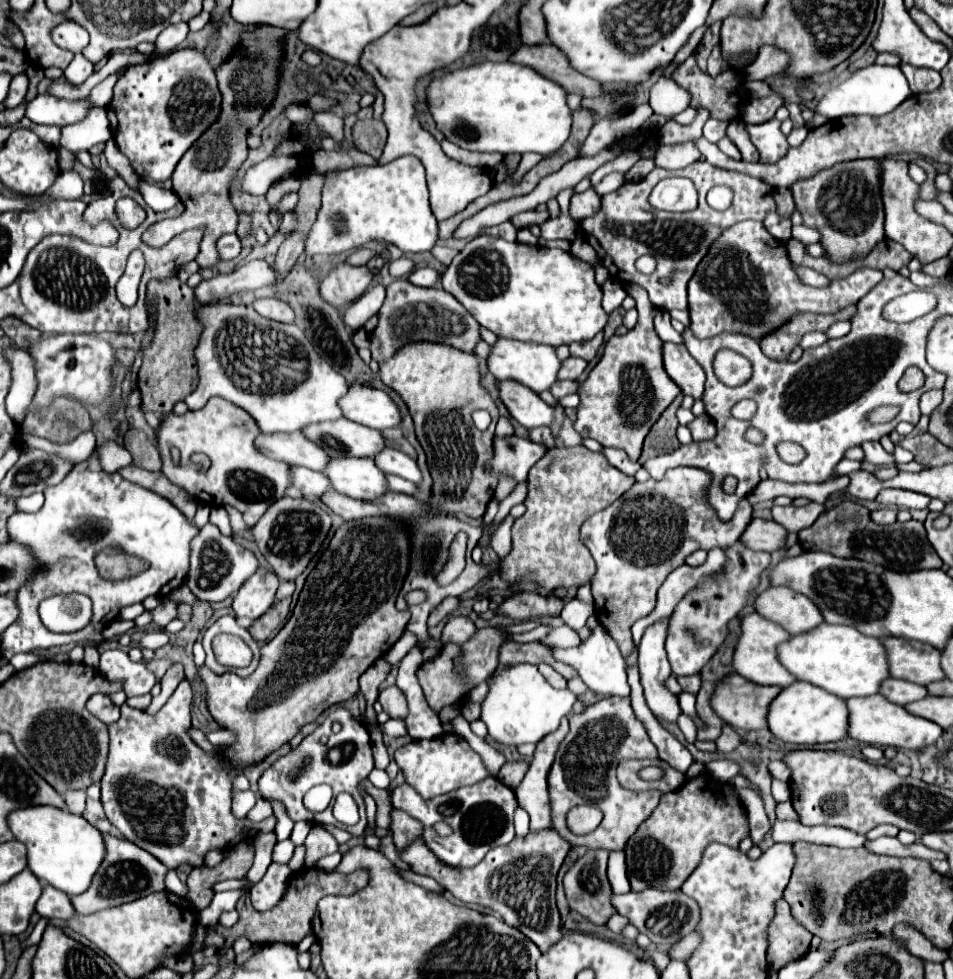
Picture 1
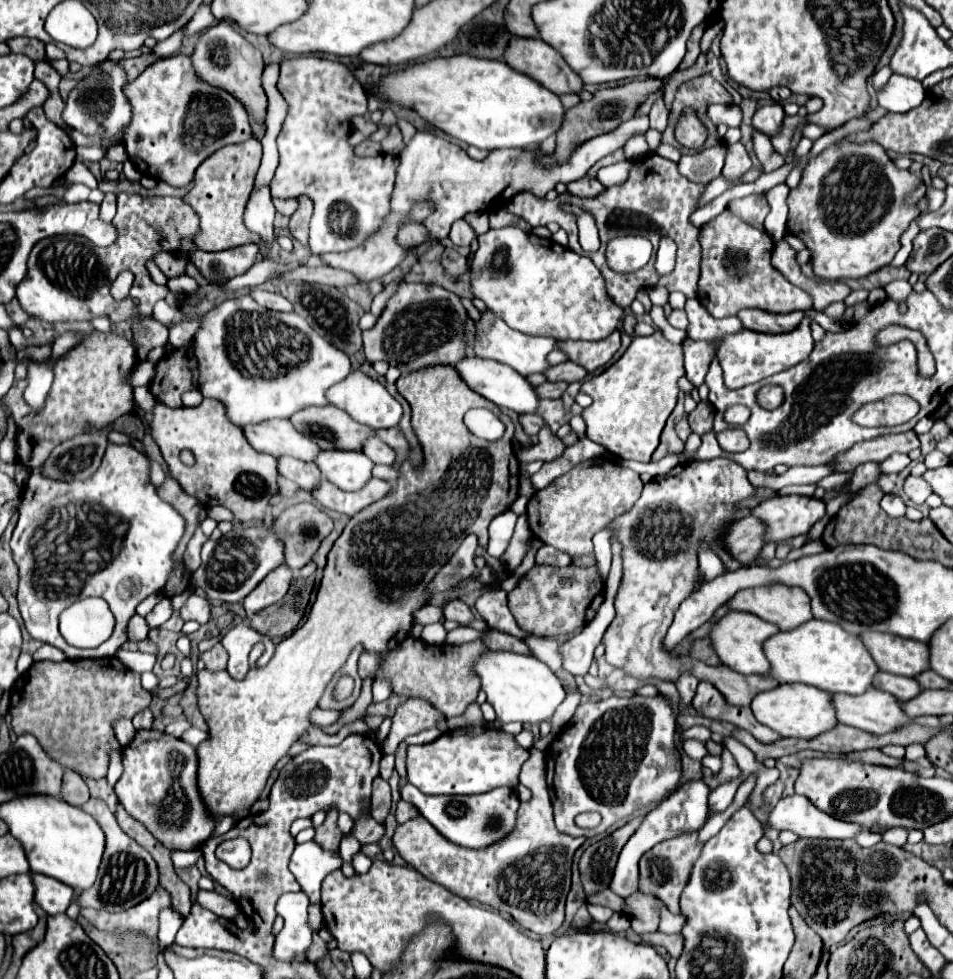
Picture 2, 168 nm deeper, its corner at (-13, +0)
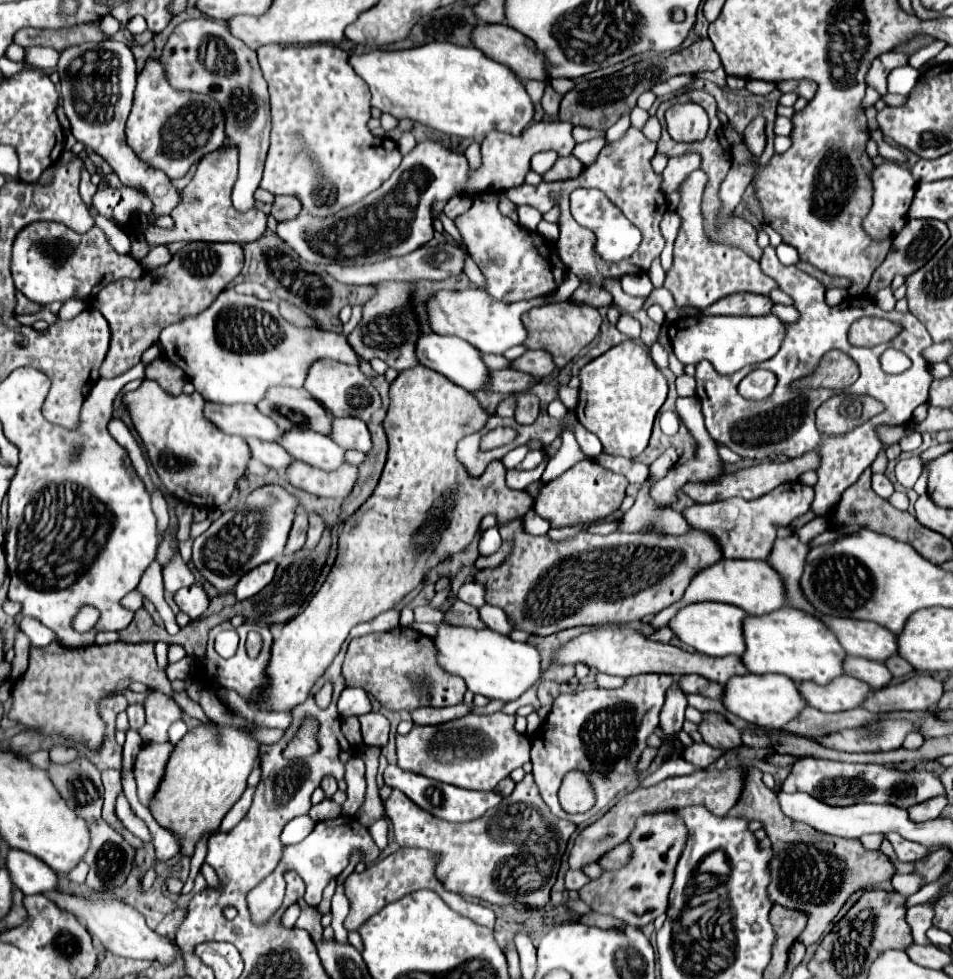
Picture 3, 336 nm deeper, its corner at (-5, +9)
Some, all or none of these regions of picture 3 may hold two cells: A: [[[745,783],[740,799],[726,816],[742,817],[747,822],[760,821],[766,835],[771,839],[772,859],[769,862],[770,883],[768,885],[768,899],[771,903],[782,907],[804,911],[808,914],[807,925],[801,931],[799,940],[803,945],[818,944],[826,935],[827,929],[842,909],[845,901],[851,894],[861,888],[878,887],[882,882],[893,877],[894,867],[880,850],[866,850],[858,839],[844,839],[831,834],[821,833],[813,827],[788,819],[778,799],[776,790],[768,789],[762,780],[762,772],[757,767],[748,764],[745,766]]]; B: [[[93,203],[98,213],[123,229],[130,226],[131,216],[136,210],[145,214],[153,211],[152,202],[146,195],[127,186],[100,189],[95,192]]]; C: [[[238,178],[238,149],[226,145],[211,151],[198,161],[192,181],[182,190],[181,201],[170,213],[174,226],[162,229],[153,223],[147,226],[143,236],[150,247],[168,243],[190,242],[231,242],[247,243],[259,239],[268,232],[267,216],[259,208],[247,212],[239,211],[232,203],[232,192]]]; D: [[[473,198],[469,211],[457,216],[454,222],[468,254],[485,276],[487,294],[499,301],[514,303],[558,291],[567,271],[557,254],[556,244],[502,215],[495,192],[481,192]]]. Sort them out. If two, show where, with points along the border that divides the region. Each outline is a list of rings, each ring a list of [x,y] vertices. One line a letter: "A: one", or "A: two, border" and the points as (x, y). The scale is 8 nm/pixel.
A: one
B: one
C: one
D: one

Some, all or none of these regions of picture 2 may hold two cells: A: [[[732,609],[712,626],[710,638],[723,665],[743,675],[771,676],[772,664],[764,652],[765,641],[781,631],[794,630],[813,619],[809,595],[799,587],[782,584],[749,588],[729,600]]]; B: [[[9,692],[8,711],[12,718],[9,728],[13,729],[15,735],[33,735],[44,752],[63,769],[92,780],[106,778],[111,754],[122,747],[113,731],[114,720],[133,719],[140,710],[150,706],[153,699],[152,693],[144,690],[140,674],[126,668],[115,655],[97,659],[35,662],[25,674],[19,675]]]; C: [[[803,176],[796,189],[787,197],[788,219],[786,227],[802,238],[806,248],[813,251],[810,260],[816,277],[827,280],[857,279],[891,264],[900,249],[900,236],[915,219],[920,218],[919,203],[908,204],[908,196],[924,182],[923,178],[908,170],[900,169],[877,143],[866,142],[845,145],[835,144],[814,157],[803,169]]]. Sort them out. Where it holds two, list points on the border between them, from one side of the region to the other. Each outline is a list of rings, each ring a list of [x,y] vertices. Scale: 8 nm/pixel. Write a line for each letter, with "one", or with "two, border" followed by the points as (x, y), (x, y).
A: two, border (732, 610), (736, 609), (754, 613), (758, 617), (774, 623), (781, 630)
B: one
C: one

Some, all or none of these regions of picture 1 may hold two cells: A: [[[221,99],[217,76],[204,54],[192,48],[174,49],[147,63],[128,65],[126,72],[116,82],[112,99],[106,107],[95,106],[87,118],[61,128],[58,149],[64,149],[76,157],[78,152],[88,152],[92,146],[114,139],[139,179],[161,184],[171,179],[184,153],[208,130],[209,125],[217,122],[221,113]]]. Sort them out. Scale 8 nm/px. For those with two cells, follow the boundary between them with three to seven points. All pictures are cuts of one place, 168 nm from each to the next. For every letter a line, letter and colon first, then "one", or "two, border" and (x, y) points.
A: two, border (105, 107), (105, 116), (113, 138)

